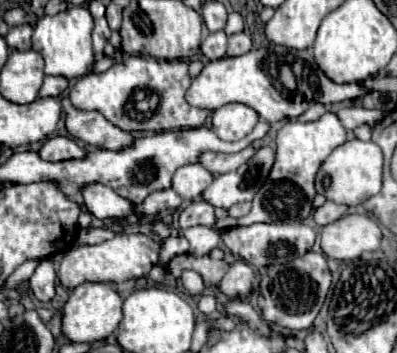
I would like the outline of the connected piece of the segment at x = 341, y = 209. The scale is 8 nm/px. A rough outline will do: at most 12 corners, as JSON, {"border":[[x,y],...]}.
{"border":[[326,200],[314,210],[318,226],[342,218],[348,212],[346,206]]}

